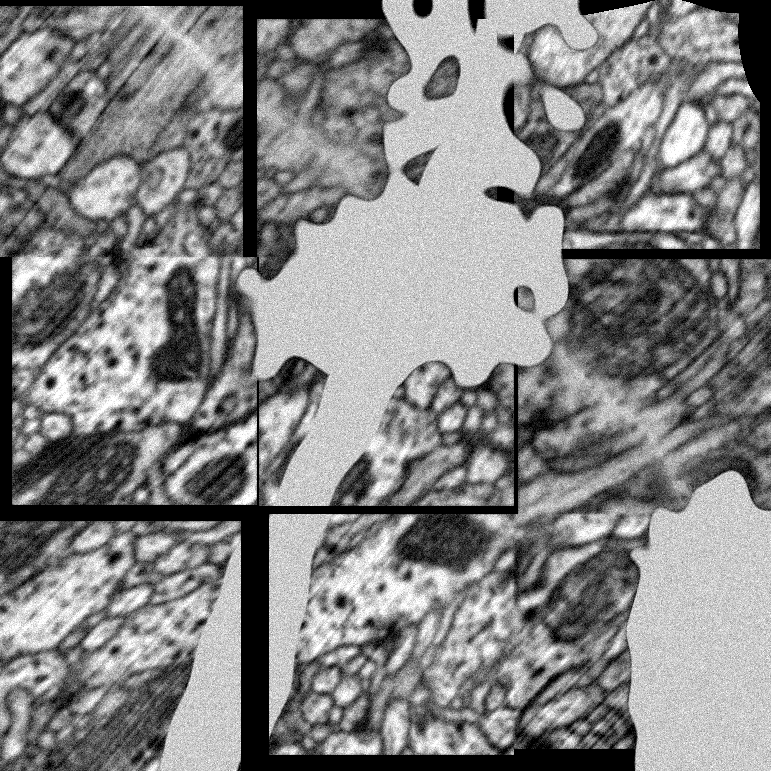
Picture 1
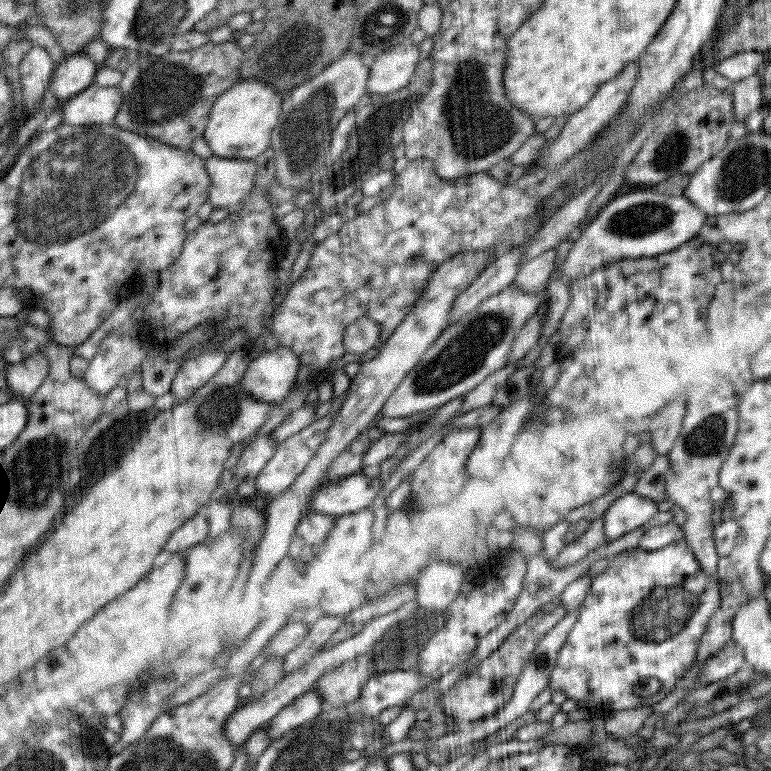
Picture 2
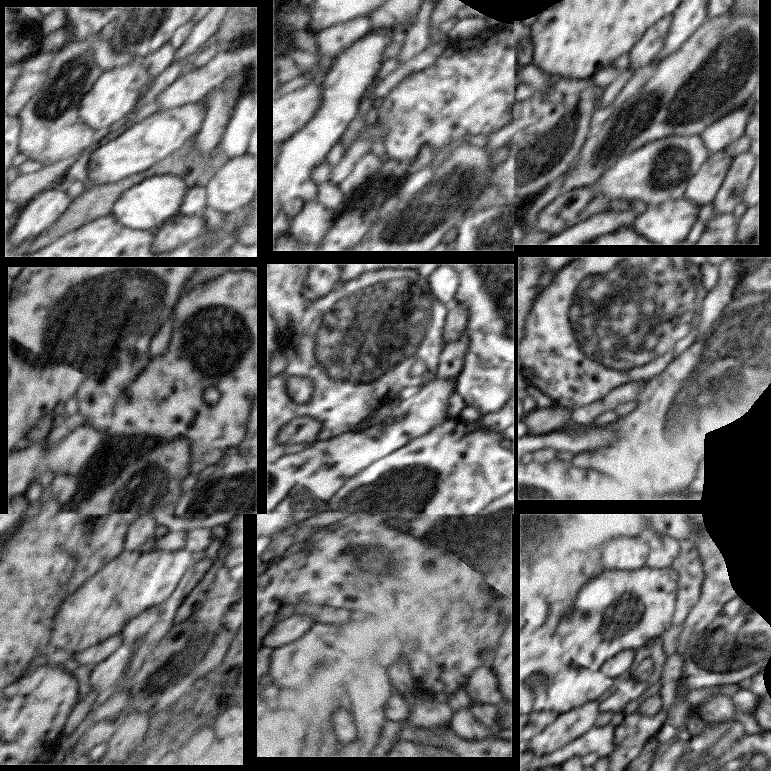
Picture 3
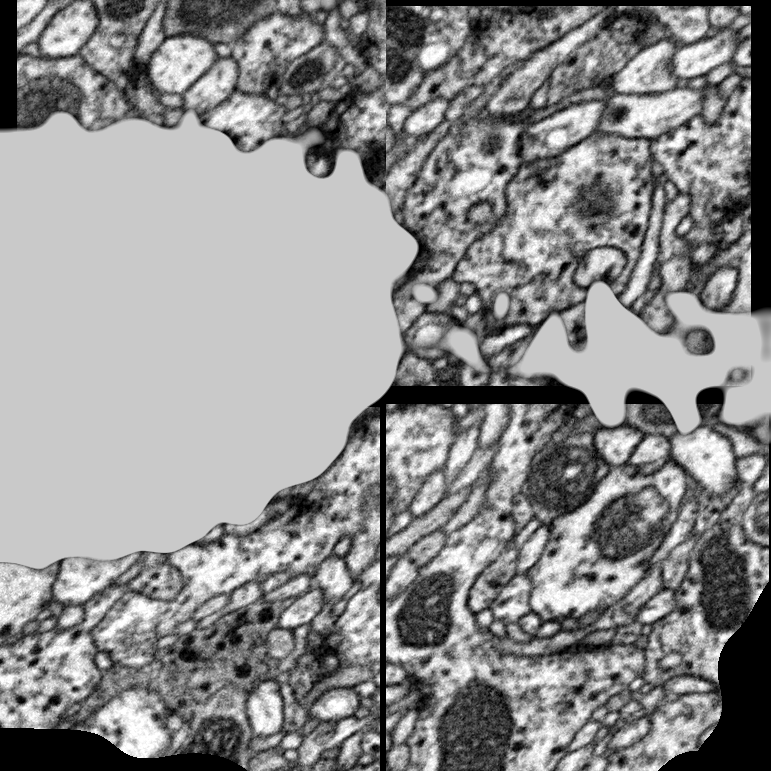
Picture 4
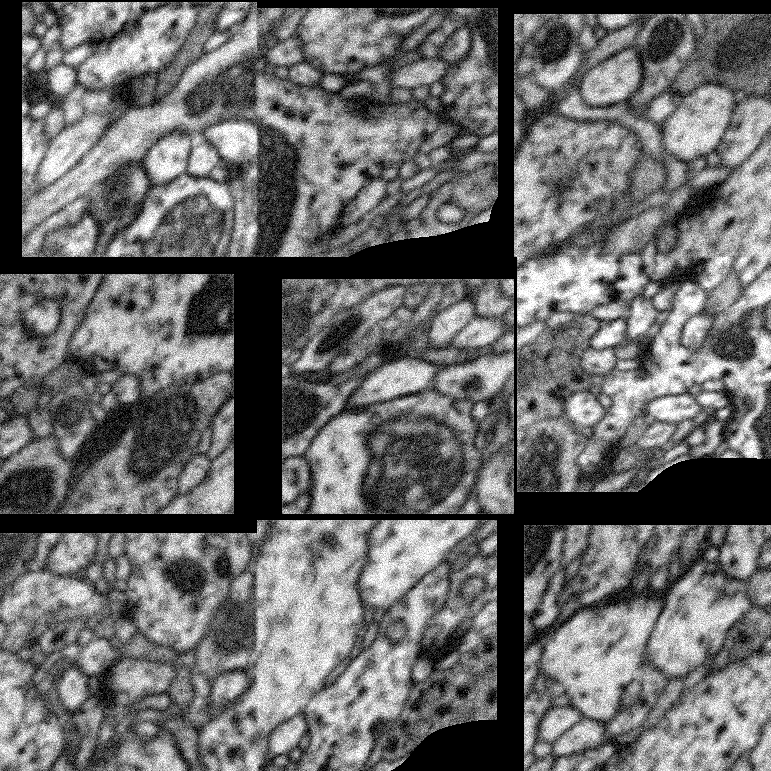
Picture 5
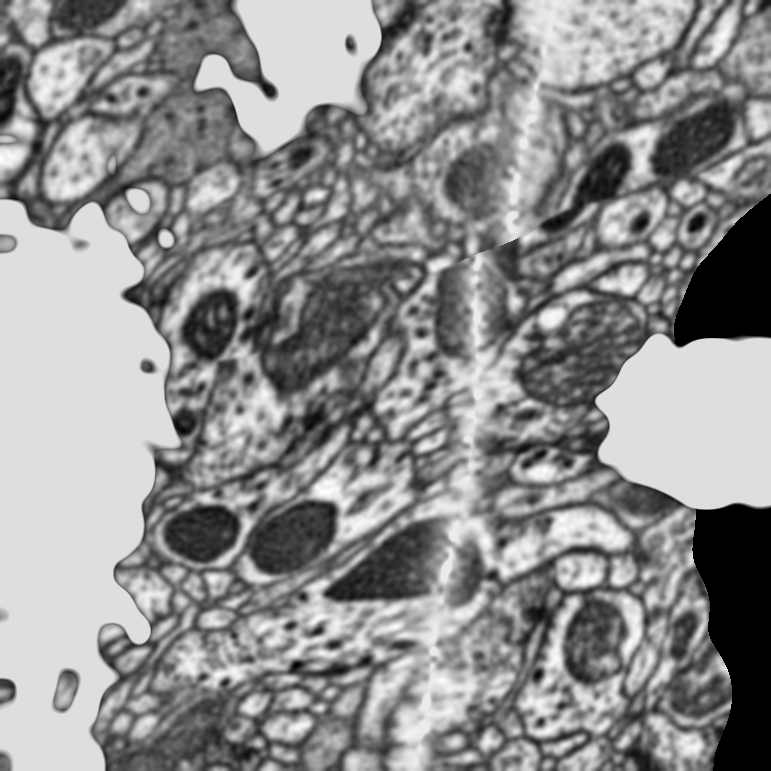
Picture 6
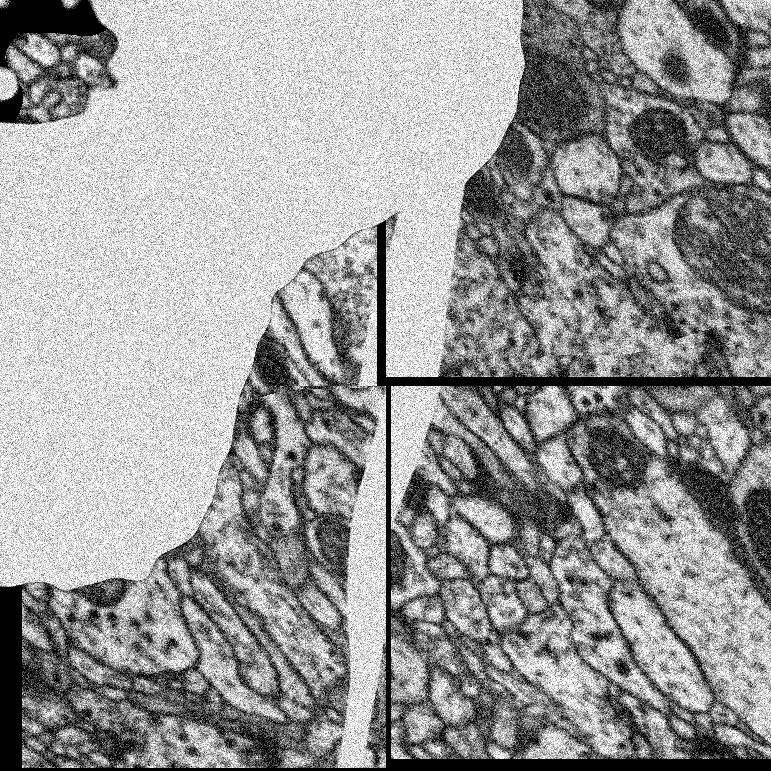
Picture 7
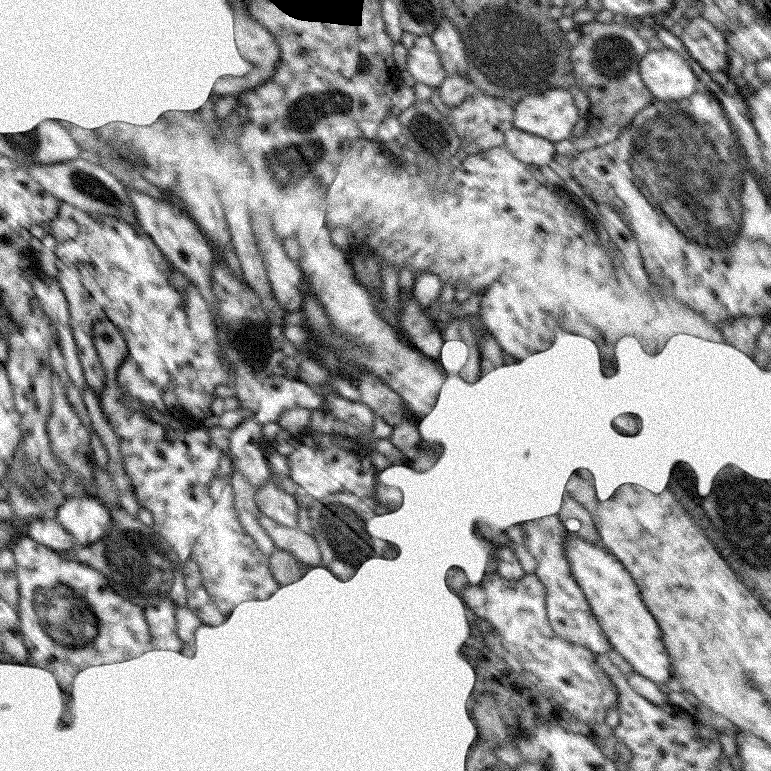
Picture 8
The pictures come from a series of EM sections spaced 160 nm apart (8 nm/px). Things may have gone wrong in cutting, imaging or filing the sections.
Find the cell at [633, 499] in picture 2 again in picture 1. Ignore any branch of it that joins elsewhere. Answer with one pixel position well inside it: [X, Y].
[586, 522]

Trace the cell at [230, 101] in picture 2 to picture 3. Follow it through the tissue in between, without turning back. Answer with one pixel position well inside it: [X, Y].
[152, 201]

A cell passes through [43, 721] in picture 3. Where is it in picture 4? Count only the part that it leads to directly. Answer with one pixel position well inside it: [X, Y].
[30, 685]

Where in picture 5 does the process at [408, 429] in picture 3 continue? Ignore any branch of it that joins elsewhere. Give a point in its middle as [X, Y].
[595, 653]

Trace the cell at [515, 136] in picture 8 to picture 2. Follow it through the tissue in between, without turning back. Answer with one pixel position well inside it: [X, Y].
[230, 178]

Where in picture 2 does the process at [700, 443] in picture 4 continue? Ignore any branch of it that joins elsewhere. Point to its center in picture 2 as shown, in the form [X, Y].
[753, 627]

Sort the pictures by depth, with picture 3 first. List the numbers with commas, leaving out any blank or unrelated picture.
3, 6, 1, 5, 4, 8, 7, 2

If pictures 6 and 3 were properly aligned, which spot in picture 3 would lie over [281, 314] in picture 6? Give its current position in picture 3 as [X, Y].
[297, 345]

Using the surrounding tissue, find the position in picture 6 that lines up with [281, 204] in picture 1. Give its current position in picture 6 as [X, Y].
[342, 213]

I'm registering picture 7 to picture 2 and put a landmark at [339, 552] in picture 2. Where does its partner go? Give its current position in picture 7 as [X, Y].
[470, 566]

